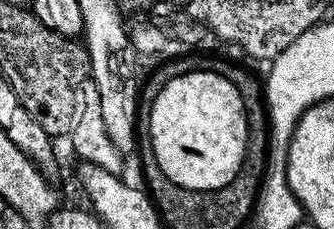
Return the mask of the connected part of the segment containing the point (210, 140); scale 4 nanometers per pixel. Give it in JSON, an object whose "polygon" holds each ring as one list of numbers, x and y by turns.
{"polygon":[[204,68,177,73,155,96,151,144,159,168,174,187,221,190,231,184,249,148,249,125,235,84]]}

